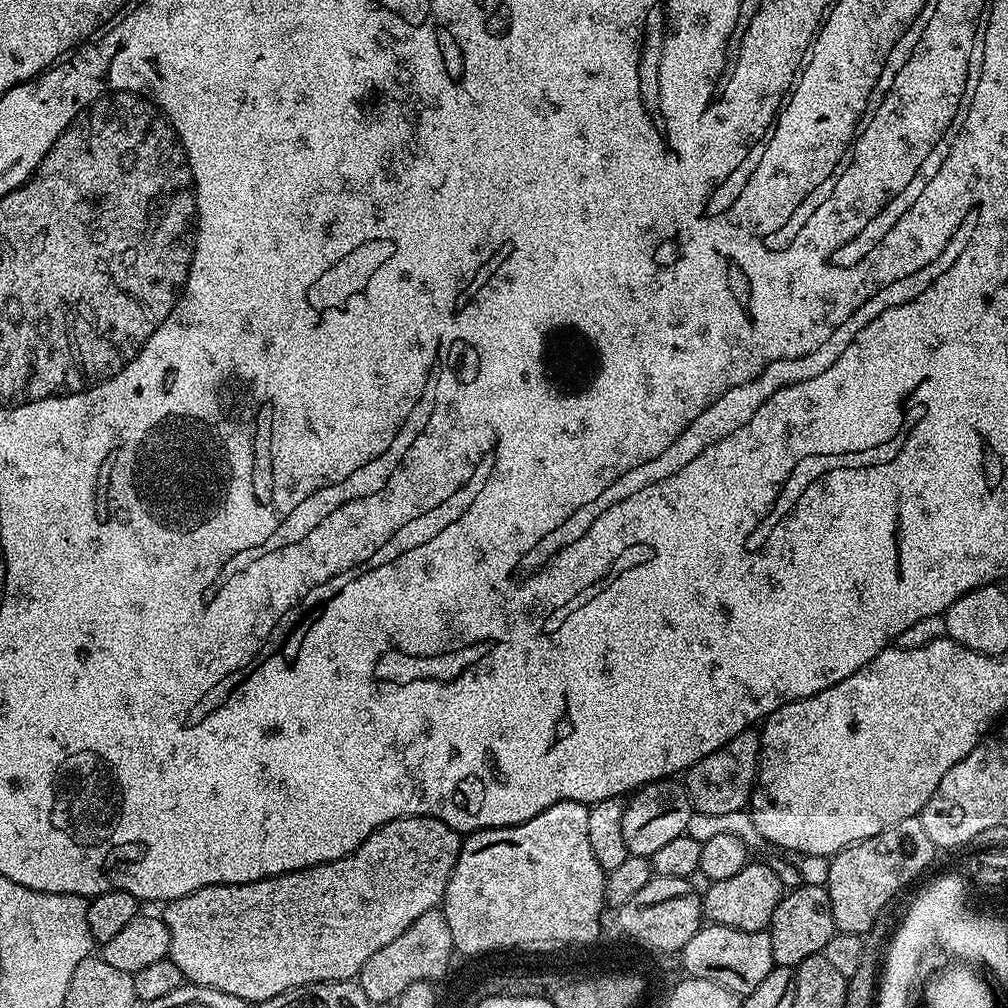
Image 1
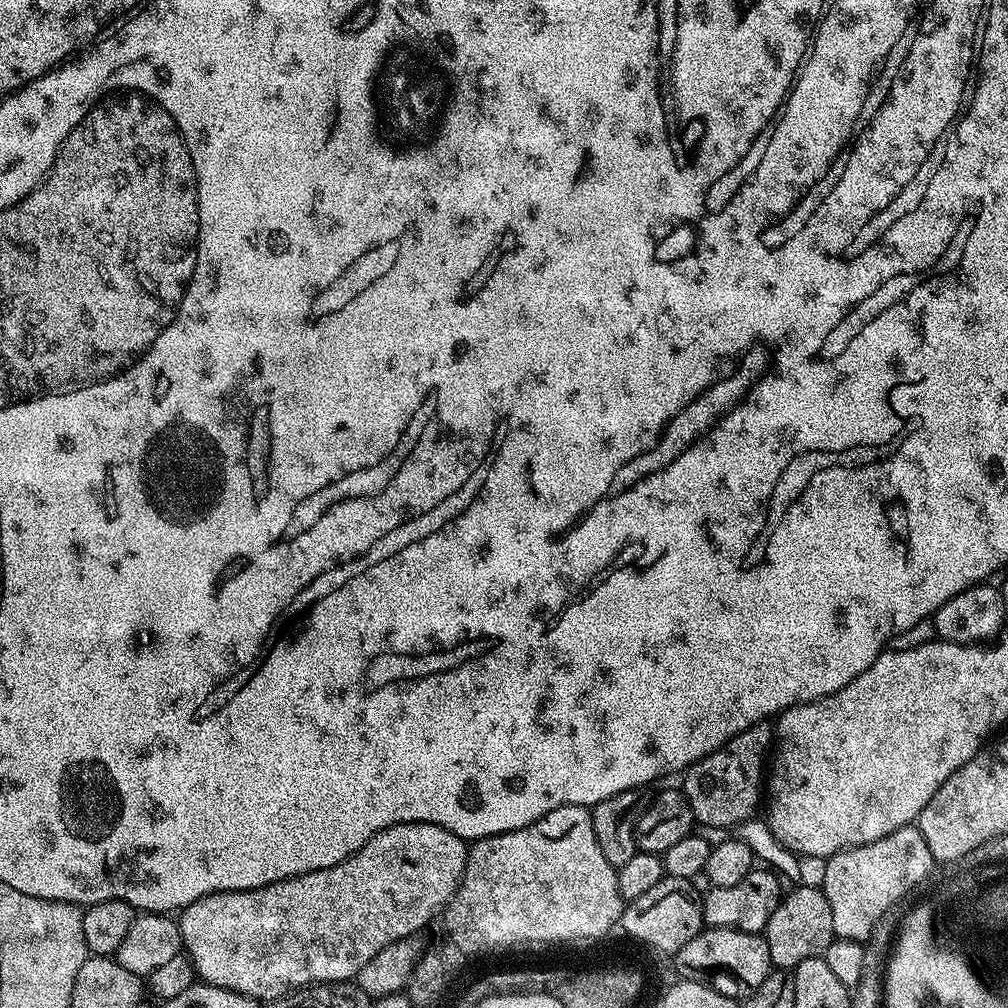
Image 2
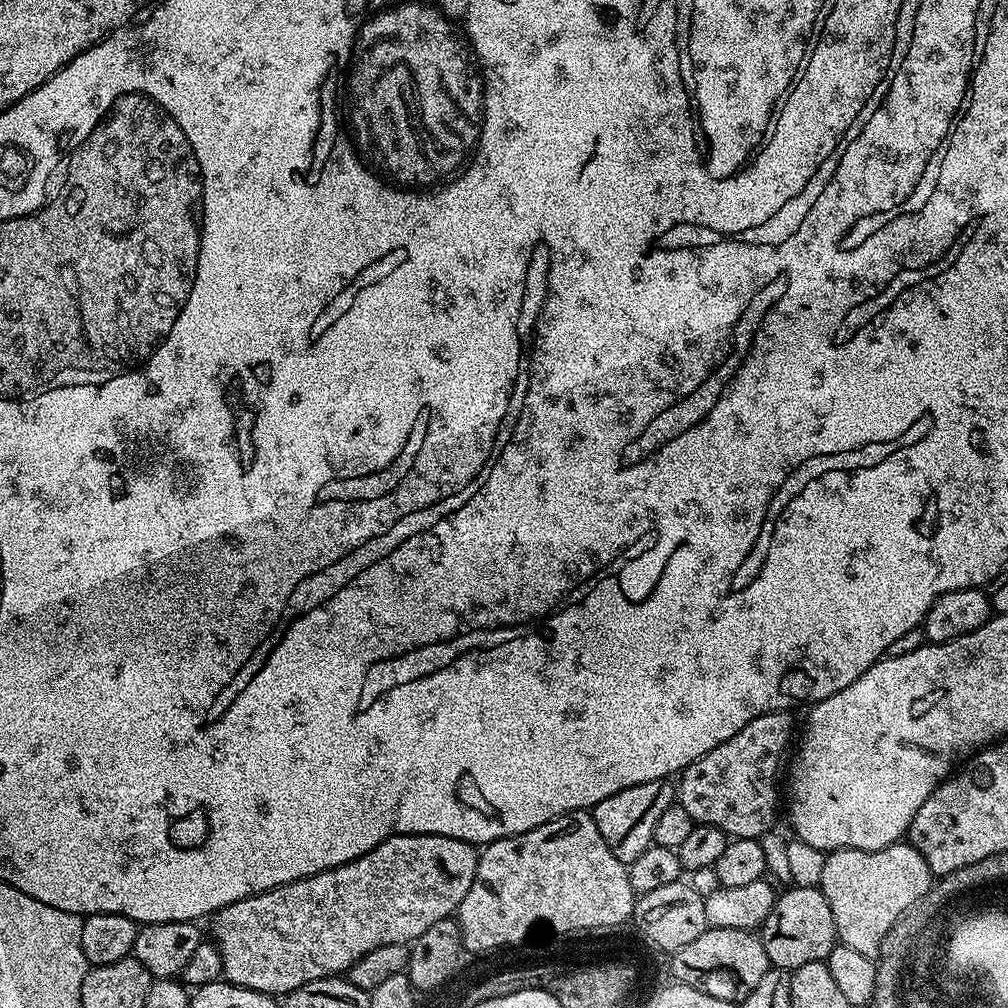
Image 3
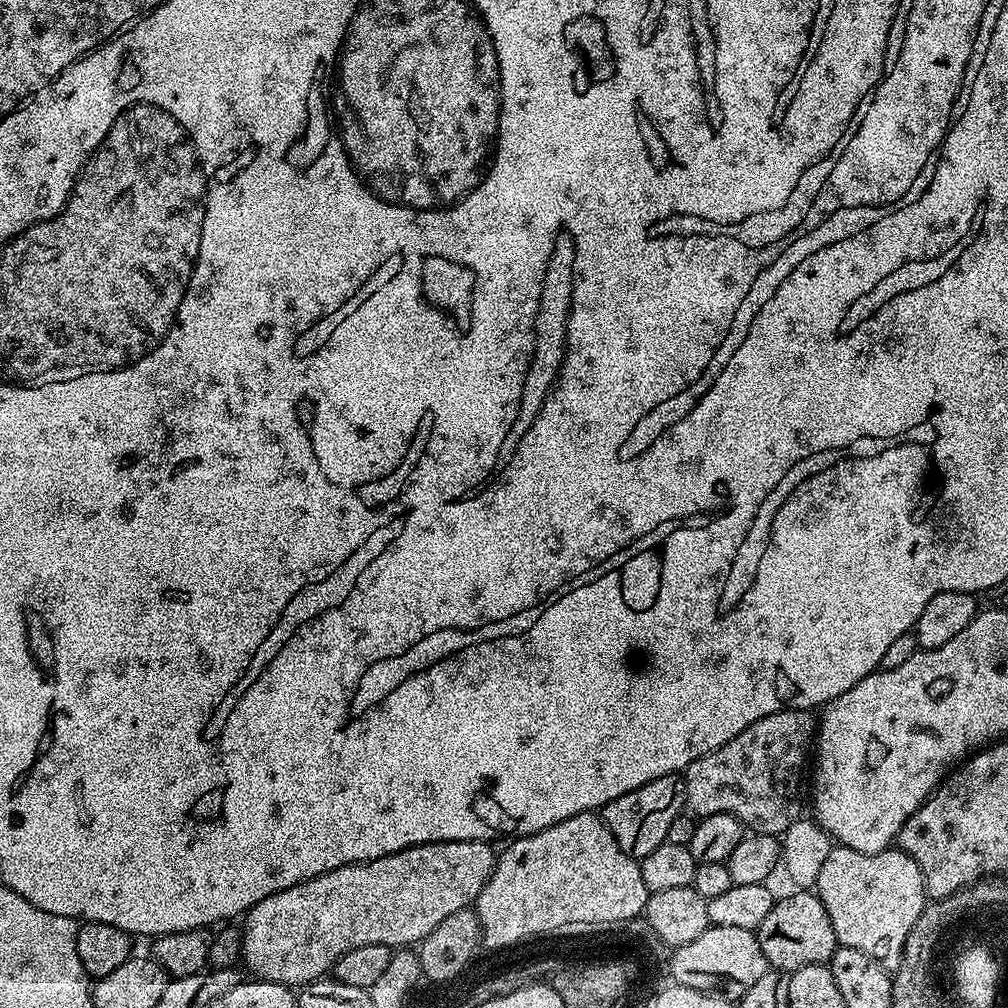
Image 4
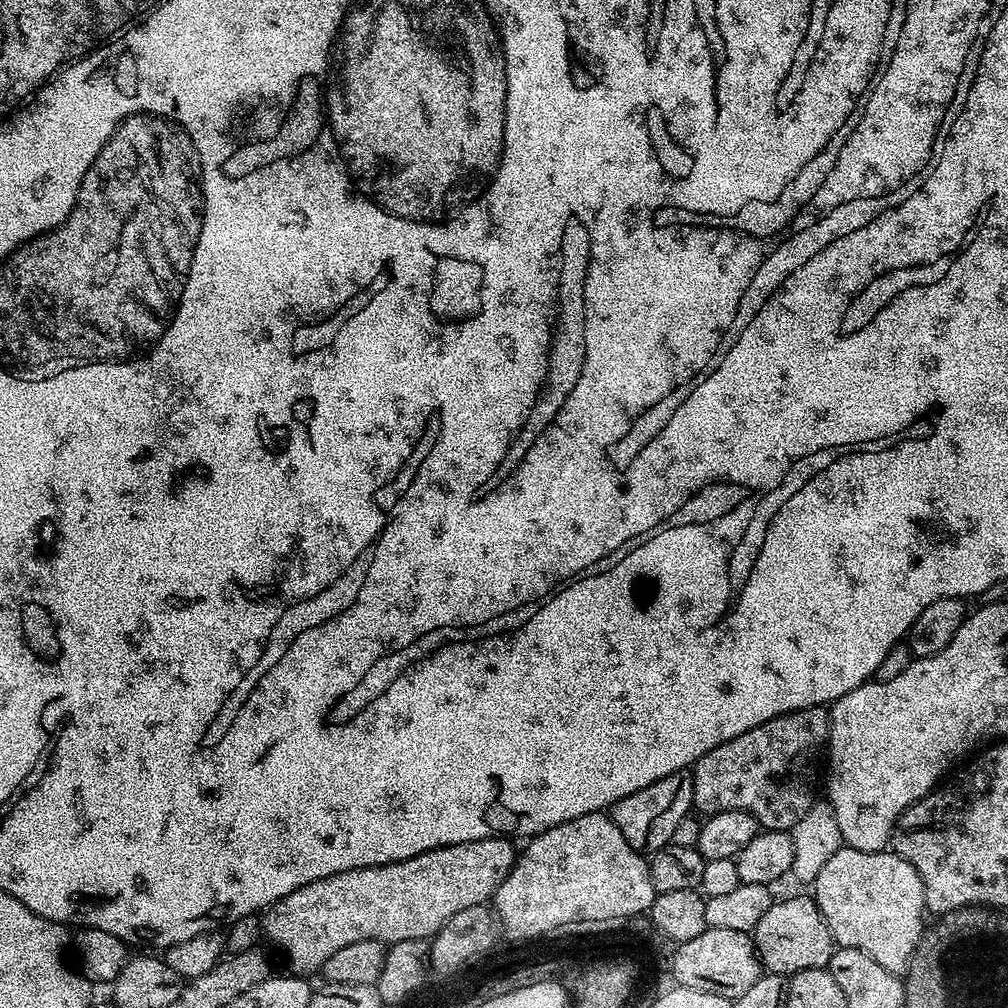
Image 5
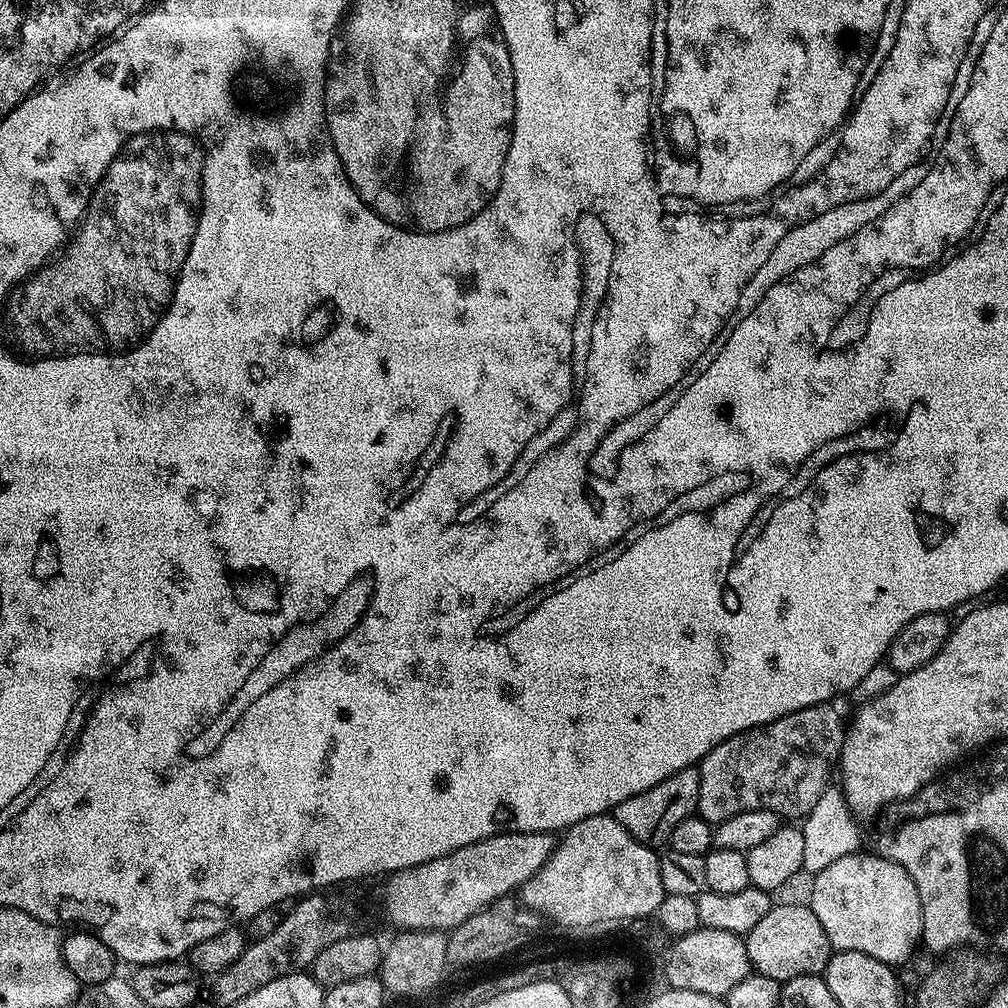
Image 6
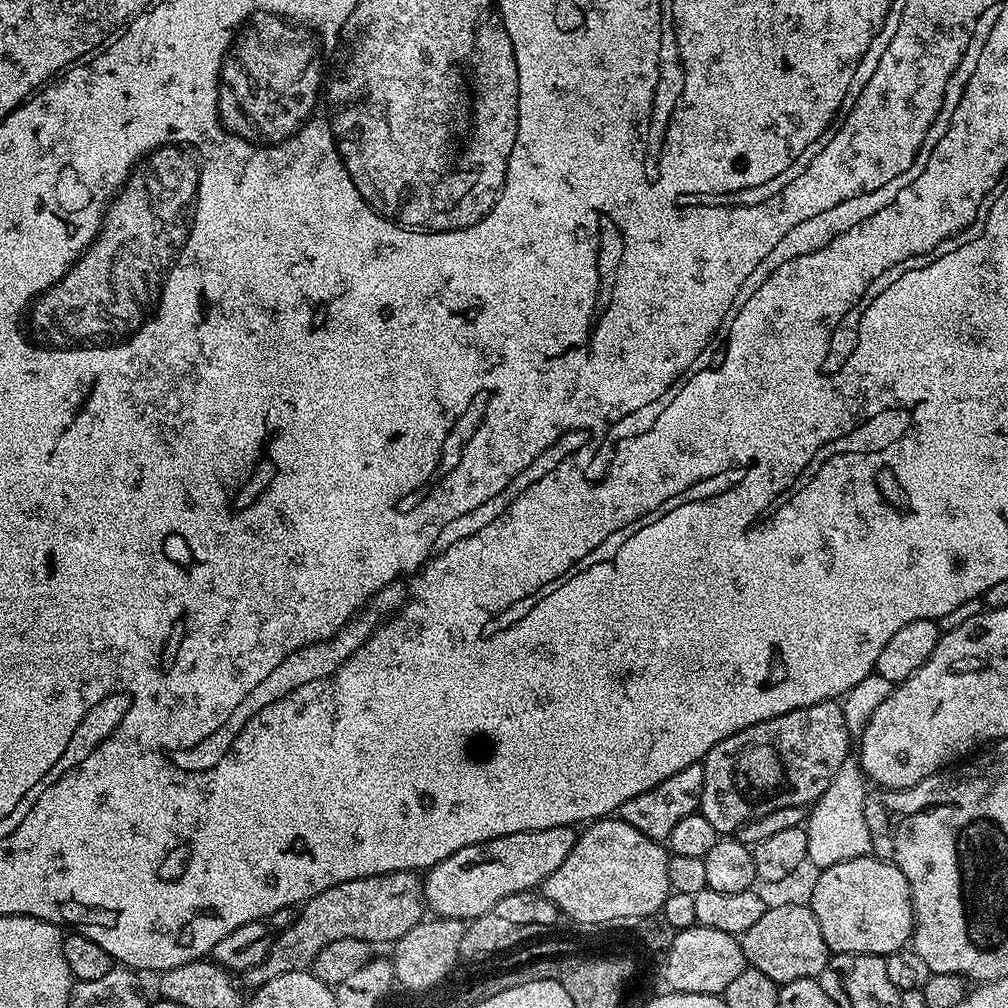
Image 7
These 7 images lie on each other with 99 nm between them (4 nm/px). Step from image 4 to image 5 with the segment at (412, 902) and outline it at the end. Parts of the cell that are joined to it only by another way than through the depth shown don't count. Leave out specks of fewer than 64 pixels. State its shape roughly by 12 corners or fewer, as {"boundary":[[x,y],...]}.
{"boundary":[[511,839],[318,878],[262,920],[296,974],[427,941],[495,897]]}

